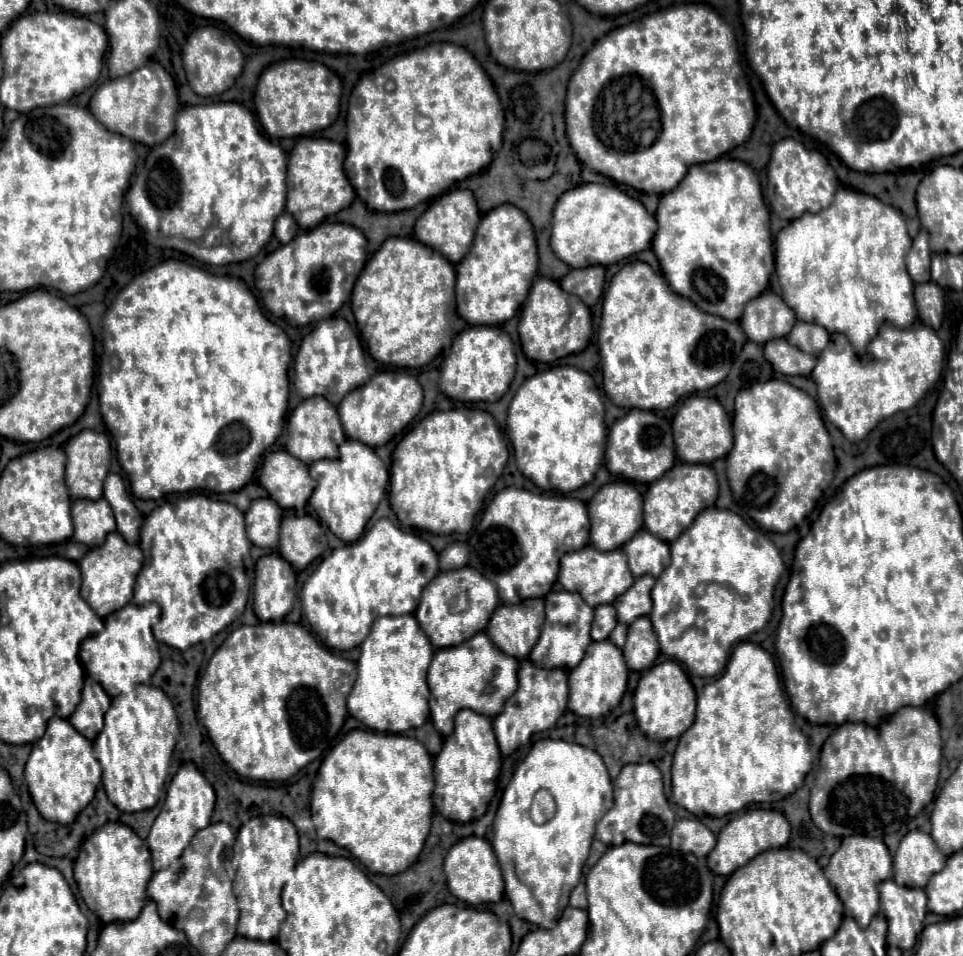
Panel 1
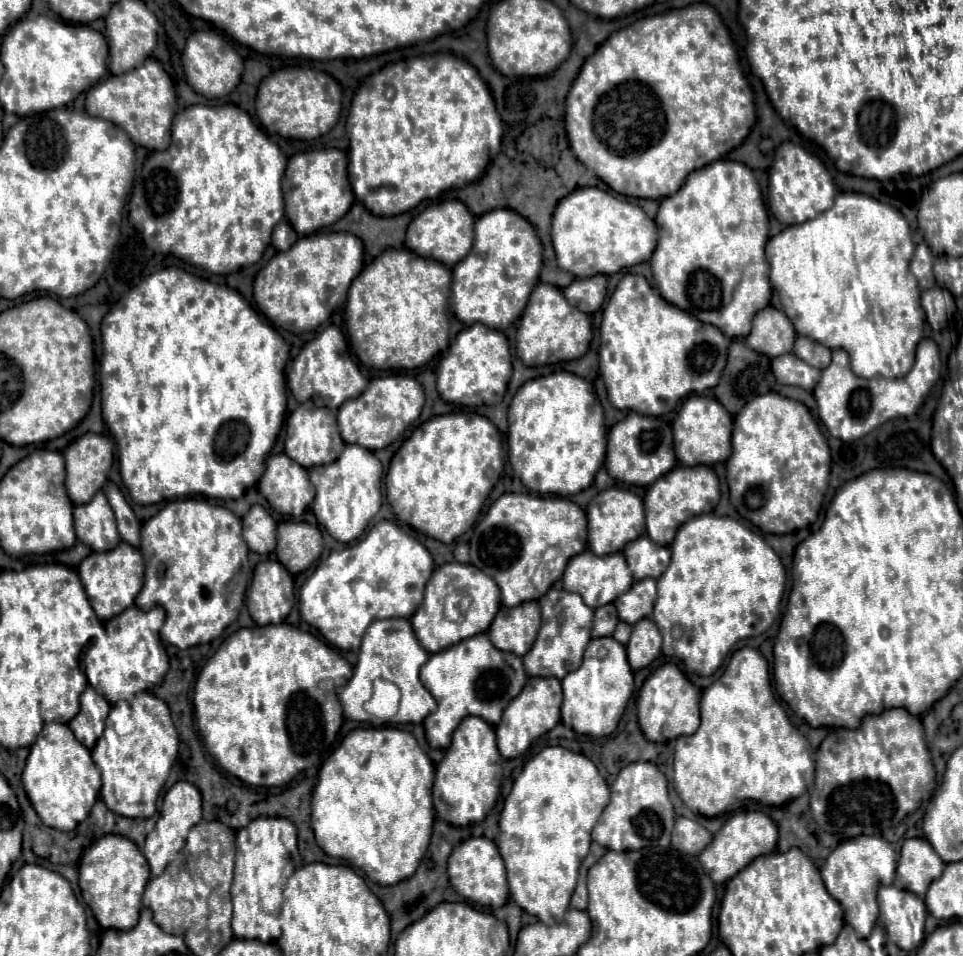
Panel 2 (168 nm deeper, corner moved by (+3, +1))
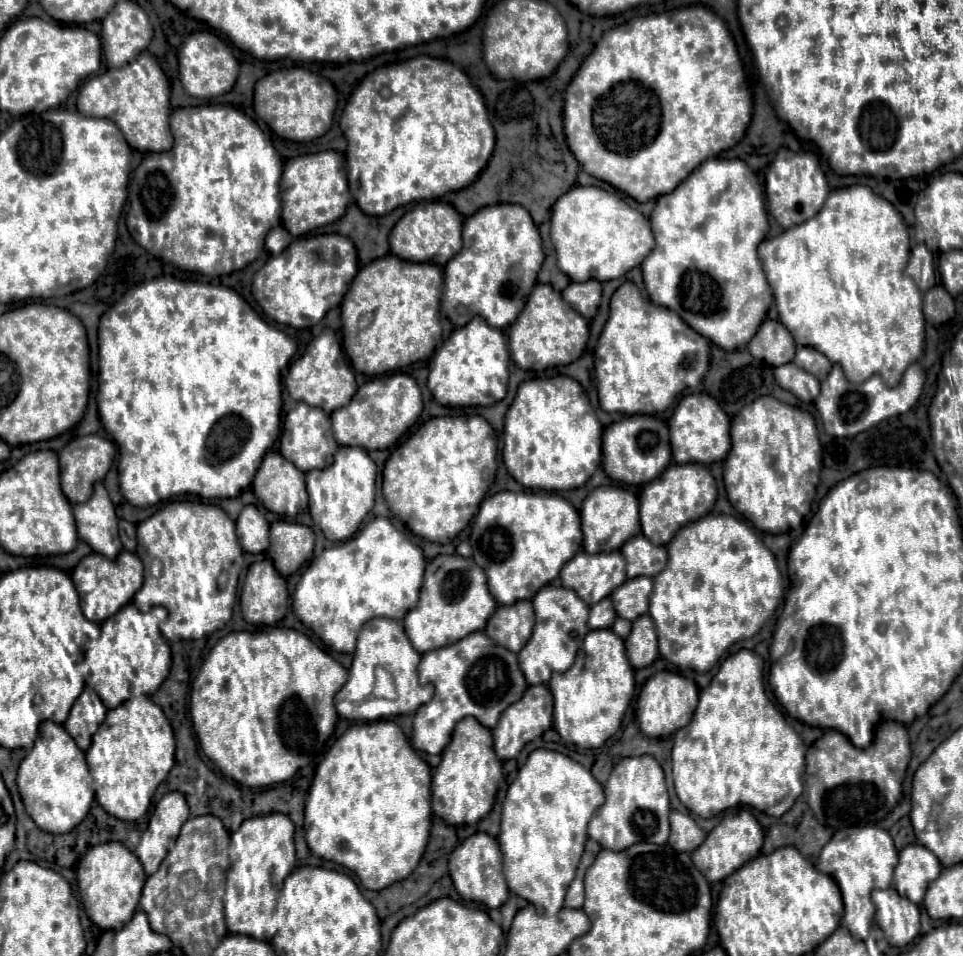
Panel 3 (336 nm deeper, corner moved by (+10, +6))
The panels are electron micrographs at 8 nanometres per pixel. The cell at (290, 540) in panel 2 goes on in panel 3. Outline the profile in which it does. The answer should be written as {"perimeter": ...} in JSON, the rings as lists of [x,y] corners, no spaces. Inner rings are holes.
{"perimeter":[[[291,522],[271,524],[271,546],[267,550],[269,558],[277,566],[277,572],[287,578],[299,570],[313,554],[315,536],[311,528]]]}

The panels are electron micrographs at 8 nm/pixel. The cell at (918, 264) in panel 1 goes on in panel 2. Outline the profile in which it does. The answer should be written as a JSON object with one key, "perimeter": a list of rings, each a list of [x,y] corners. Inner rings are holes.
{"perimeter":[[[920,243],[914,251],[914,257],[910,261],[910,271],[916,275],[920,289],[934,287],[934,275],[932,275],[932,251],[926,243]]]}

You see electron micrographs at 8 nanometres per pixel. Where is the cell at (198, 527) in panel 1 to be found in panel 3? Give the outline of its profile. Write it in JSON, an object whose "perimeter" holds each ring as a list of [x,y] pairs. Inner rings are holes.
{"perimeter":[[[171,502],[151,518],[137,526],[137,556],[145,564],[145,582],[143,588],[135,594],[133,604],[145,612],[149,606],[163,606],[169,610],[167,620],[161,624],[161,632],[167,640],[199,640],[205,634],[211,634],[223,628],[233,614],[233,604],[237,596],[239,572],[243,568],[243,550],[237,542],[235,522],[213,504],[193,504],[193,502]],[[159,558],[163,562],[163,574],[159,578],[151,576],[149,566]]]}

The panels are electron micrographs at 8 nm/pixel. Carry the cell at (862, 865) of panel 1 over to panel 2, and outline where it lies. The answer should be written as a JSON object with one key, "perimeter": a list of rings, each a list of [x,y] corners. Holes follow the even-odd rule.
{"perimeter":[[[860,835],[839,843],[828,855],[826,863],[820,867],[828,893],[836,901],[840,901],[844,909],[844,921],[852,925],[862,939],[870,935],[870,929],[878,919],[876,889],[880,885],[890,885],[894,881],[894,871],[896,871],[896,853],[881,835]]]}

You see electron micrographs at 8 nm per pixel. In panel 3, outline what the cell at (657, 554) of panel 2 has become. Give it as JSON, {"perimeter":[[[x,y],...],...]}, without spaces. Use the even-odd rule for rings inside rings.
{"perimeter":[[[643,534],[625,542],[623,548],[621,548],[621,554],[627,560],[627,578],[655,576],[667,564],[665,546],[651,544]]]}

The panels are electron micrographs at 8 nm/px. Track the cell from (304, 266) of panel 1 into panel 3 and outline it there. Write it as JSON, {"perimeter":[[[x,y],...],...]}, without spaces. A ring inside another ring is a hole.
{"perimeter":[[[339,234],[295,238],[281,256],[271,258],[255,274],[253,296],[271,320],[293,328],[311,328],[327,310],[341,304],[355,274],[357,252],[349,238]]]}

